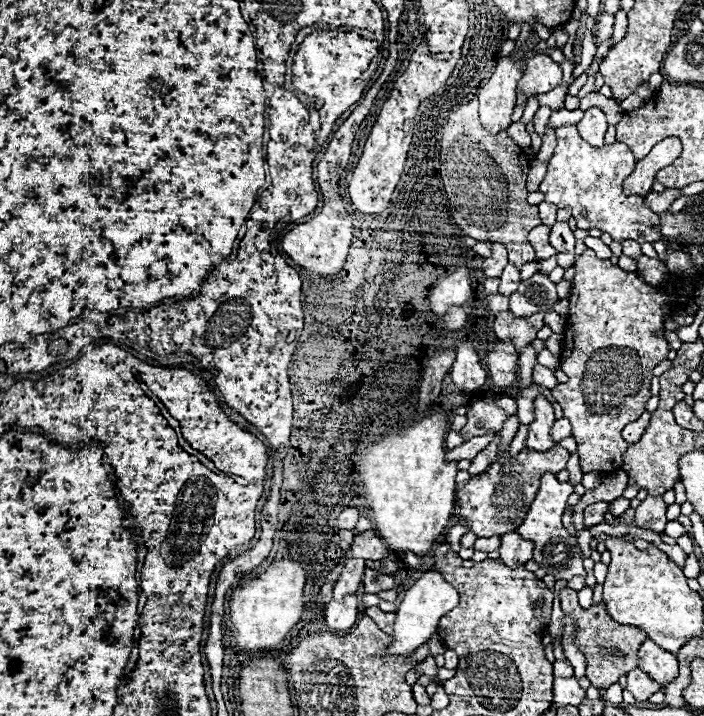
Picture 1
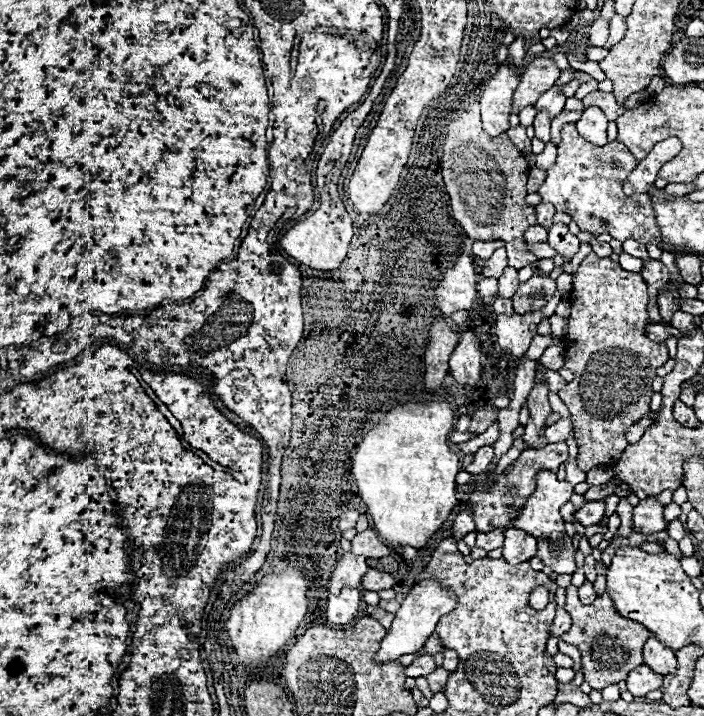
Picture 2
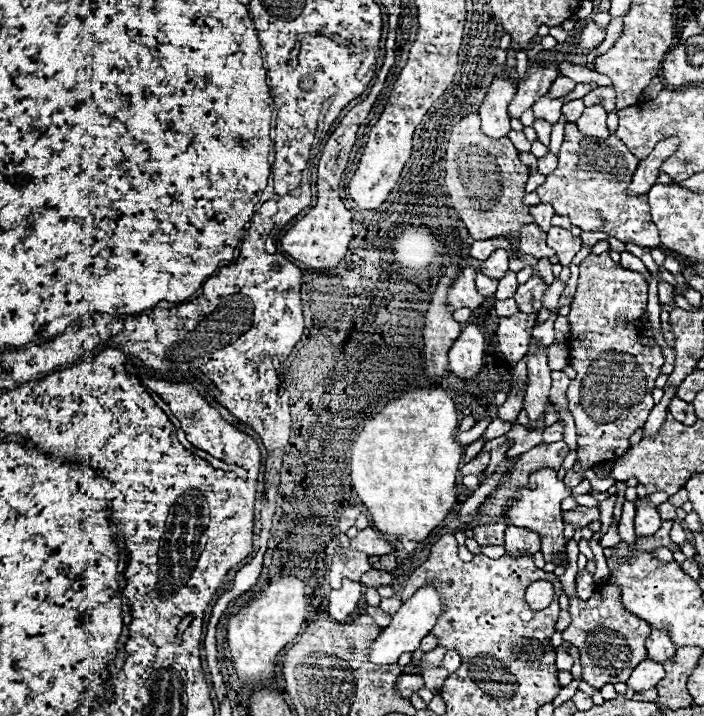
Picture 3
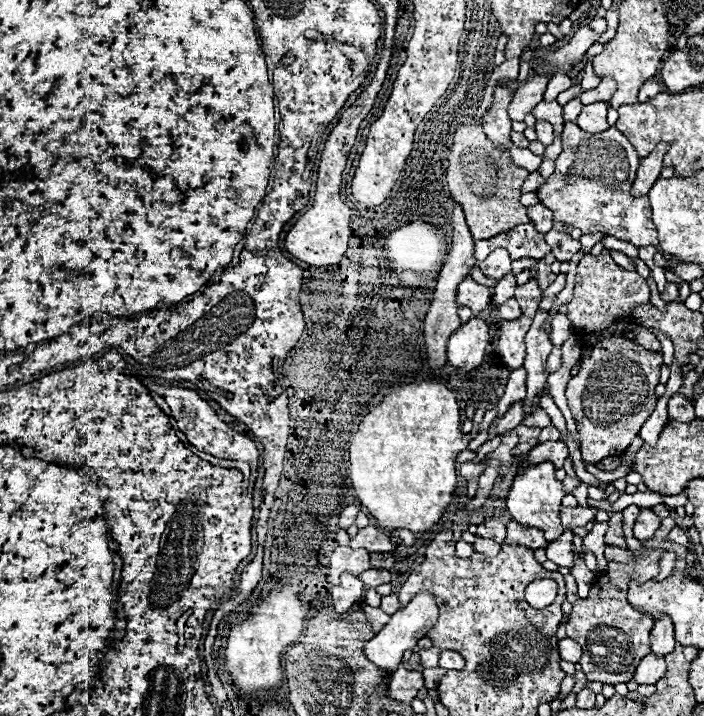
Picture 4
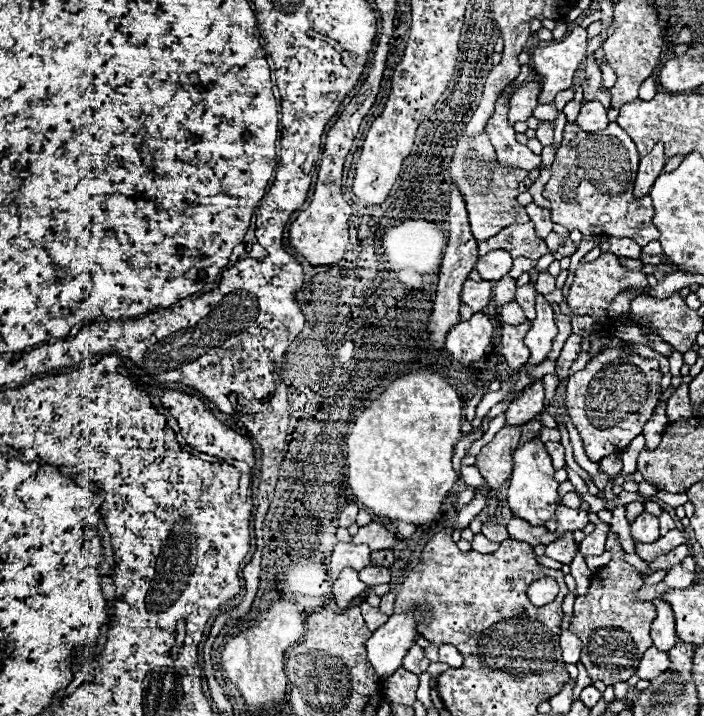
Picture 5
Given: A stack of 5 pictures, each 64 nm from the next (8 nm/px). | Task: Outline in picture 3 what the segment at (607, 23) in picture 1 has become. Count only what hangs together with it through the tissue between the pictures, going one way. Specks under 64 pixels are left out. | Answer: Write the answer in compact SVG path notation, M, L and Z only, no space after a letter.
M590 22L590 24L582 30L578 50L590 50L590 48L596 48L596 46L602 44L604 38L606 38L606 30L604 30L602 26L598 26L596 22Z

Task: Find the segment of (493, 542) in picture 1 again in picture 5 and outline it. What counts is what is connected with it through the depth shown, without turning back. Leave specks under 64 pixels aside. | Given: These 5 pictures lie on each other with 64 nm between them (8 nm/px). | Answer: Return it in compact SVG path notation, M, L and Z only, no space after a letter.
M486 522L482 524L482 534L492 540L492 542L504 542L508 540L508 532L506 532L506 526L502 524L494 524L494 522Z

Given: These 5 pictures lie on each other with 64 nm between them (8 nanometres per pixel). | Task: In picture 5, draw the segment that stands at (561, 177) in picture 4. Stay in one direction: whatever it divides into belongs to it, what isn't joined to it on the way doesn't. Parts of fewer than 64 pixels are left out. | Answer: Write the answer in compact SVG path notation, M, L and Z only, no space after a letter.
M616 122L600 132L584 132L576 124L566 124L564 140L552 164L552 178L542 192L550 200L552 222L568 230L580 230L584 236L632 238L640 246L658 240L660 232L652 224L654 208L650 198L632 196L638 160L632 138Z

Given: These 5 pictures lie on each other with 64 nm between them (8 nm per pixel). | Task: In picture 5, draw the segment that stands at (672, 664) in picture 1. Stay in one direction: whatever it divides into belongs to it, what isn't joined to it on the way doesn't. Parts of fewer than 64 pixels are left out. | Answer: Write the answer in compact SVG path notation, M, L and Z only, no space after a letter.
M654 600L654 606L656 606L658 616L652 622L650 636L658 650L668 652L674 646L674 642L678 642L678 636L674 630L674 614L672 614L672 608L664 600Z

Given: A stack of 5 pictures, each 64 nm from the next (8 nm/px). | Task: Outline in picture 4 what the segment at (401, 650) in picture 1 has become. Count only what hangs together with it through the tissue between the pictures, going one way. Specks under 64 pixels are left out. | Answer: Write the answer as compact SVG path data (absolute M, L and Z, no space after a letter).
M418 592L404 608L400 608L396 614L392 614L390 622L372 640L366 642L364 652L366 652L368 660L384 670L396 670L400 664L402 652L414 650L418 640L428 634L430 626L434 626L436 620L438 620L438 606L434 602L434 596L430 596L428 592Z

